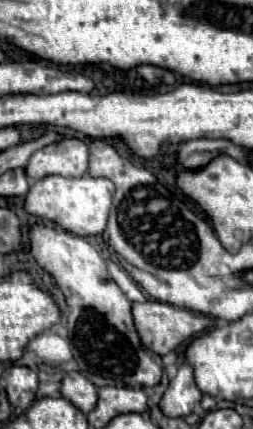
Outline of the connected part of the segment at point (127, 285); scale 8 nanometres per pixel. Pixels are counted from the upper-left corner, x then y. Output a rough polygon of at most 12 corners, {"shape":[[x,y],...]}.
{"shape":[[115,261],[107,269],[131,301],[147,301],[139,285]]}

